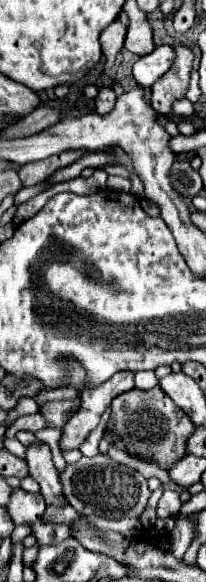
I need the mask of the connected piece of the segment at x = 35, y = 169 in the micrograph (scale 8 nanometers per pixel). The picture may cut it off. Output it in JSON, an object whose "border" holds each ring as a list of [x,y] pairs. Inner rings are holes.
{"border":[[[69,150],[69,152],[63,152],[59,156],[49,156],[45,160],[37,160],[37,162],[25,164],[19,170],[19,178],[21,178],[21,182],[25,186],[35,186],[35,184],[43,182],[55,170],[65,168],[65,166],[77,162],[81,156],[83,156],[83,150]]]}

